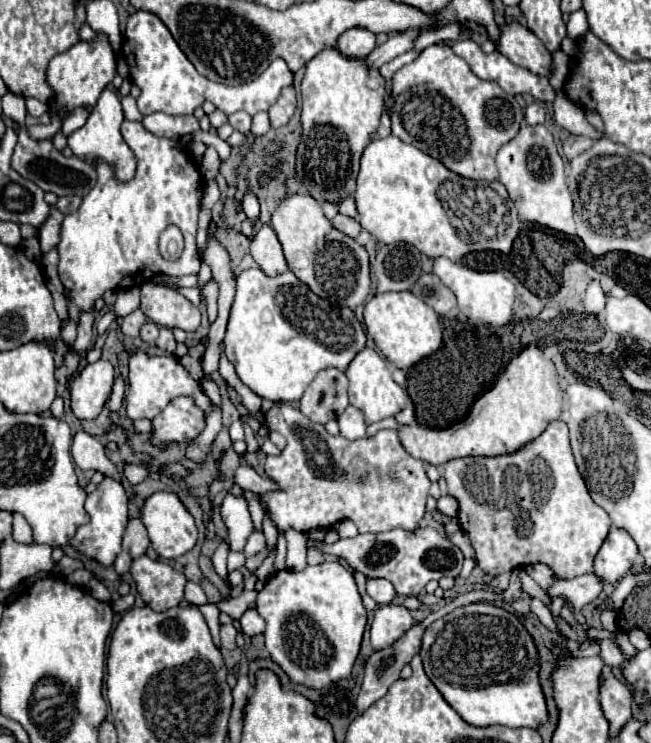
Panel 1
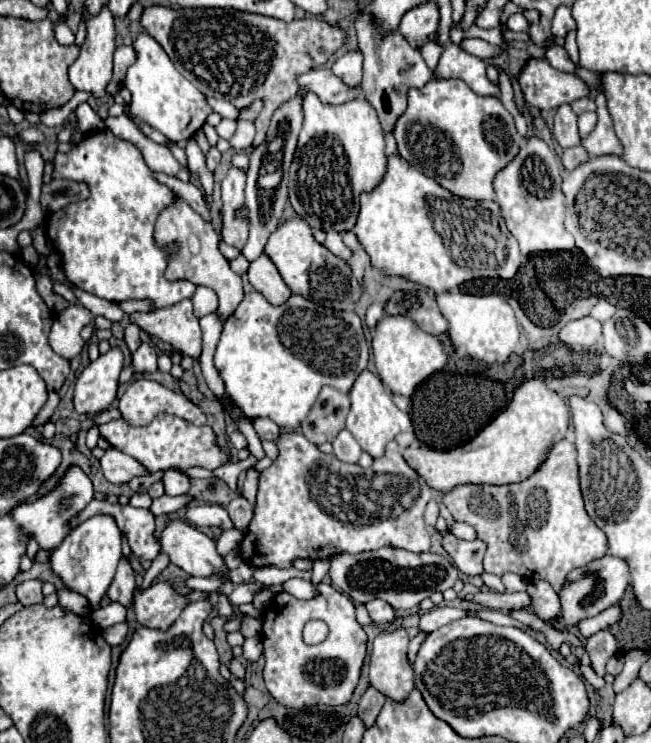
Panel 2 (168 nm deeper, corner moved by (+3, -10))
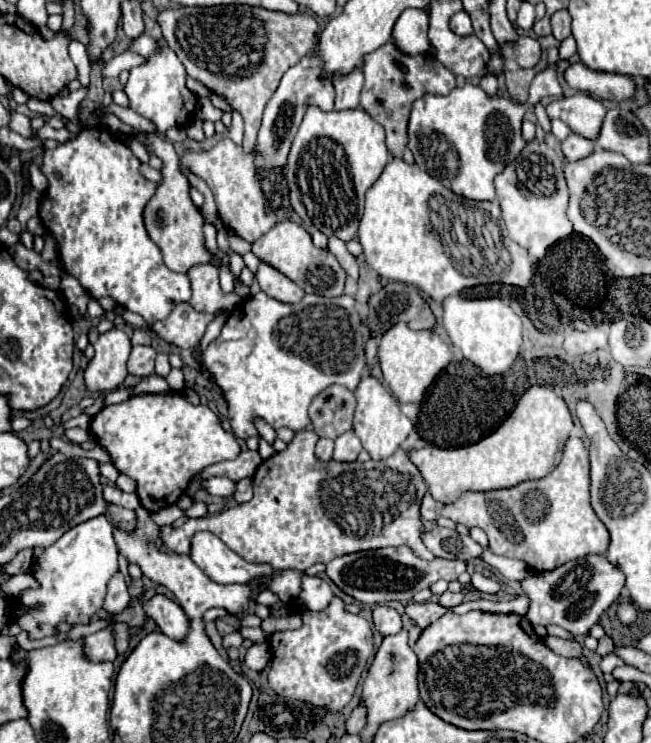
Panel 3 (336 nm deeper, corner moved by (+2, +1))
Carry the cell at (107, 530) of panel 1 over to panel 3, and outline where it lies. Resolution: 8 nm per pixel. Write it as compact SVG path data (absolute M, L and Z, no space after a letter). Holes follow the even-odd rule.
M98 515L88 519L72 529L68 529L54 545L46 547L40 557L40 571L34 573L40 581L40 589L26 591L16 601L24 605L40 603L42 609L34 609L22 617L14 617L14 621L30 633L32 639L40 639L46 635L56 635L56 625L68 621L72 625L88 623L90 615L94 615L106 595L106 585L110 577L118 571L118 547L114 541L114 527L106 515Z

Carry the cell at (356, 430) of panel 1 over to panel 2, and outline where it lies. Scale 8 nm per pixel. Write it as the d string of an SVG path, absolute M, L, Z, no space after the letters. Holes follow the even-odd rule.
M343 430L335 442L333 442L333 450L335 450L335 456L341 460L341 462L351 462L355 464L361 456L361 446L357 444L357 440L351 436L349 430Z

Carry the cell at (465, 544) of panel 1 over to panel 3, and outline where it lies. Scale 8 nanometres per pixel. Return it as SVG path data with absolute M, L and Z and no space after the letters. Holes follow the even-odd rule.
M588 555L568 561L554 571L534 573L522 579L522 589L530 597L530 609L526 619L532 625L560 625L572 635L586 635L600 615L618 599L626 583L618 565L610 563L604 555Z

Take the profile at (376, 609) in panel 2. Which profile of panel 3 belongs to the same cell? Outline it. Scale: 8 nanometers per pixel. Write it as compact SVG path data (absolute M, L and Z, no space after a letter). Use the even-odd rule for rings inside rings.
M376 605L372 611L372 617L374 617L374 627L382 635L394 635L402 629L400 615L396 613L396 609L392 609L388 605Z

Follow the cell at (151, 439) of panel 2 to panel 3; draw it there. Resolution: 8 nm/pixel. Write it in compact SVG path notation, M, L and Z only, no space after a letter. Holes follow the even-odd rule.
M180 393L134 395L124 403L108 405L92 417L90 431L112 457L114 467L136 479L138 497L146 511L176 503L188 481L206 465L236 459L240 443L224 431L220 419L206 405L192 405Z

